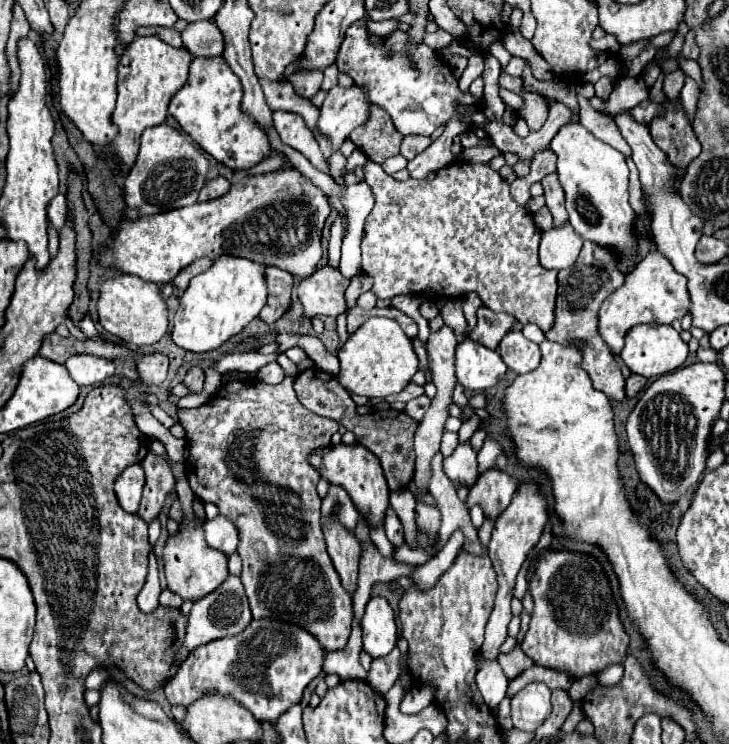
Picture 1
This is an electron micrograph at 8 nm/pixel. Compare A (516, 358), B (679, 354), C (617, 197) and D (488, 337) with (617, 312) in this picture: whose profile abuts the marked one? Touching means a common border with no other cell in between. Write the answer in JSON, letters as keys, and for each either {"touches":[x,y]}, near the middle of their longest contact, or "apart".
{"A":"apart","B":{"touches":[636,325]},"C":{"touches":[635,266]},"D":"apart"}

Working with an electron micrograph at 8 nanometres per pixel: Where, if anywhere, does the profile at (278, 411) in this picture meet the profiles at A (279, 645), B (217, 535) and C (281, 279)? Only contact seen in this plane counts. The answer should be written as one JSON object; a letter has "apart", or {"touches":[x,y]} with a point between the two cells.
{"A":{"touches":[295,625]},"B":{"touches":[235,527]},"C":"apart"}

